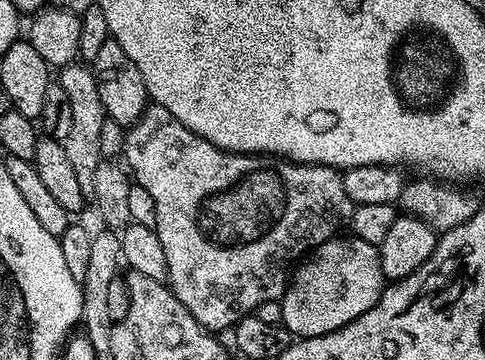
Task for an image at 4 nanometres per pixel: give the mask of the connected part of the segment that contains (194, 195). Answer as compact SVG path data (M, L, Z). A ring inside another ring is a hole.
M155 103L149 104L144 114L125 133L128 134L124 137L124 157L128 160L127 168L130 170L131 180L135 184L146 187L146 191L150 191L150 195L154 198L155 231L158 239L162 239L162 251L166 251L166 267L168 268L166 284L172 290L172 294L180 300L182 307L186 307L186 311L190 311L190 315L198 319L203 329L231 330L242 318L255 314L256 308L262 303L280 301L284 296L284 290L288 288L290 266L293 262L303 258L316 246L337 236L343 230L340 228L343 225L345 228L352 220L354 206L350 195L346 195L346 187L342 187L342 173L339 169L331 169L328 165L299 165L297 161L285 161L283 157L271 155L228 153L224 149L214 147L214 143L194 135L194 131L178 123L178 119L174 119L174 115L166 111L166 107Z

